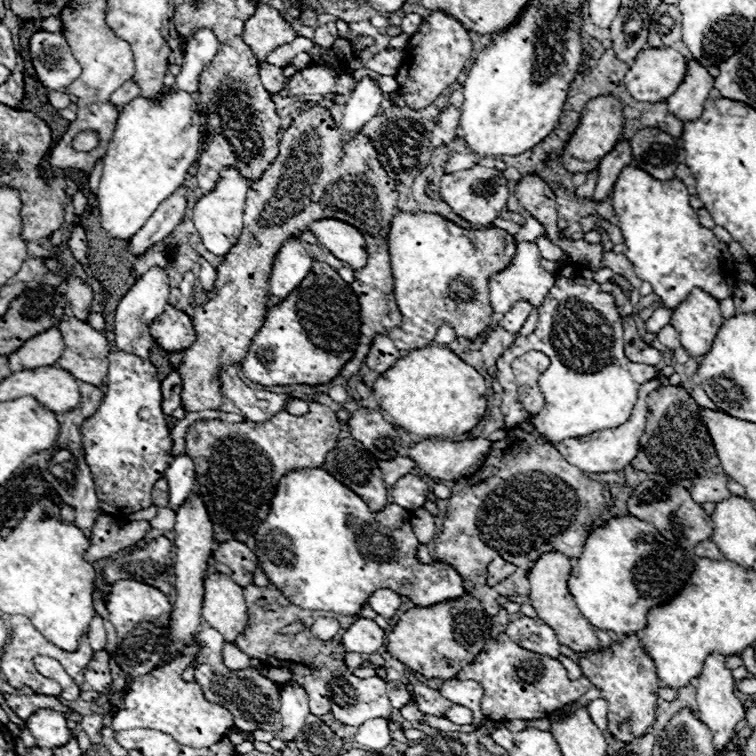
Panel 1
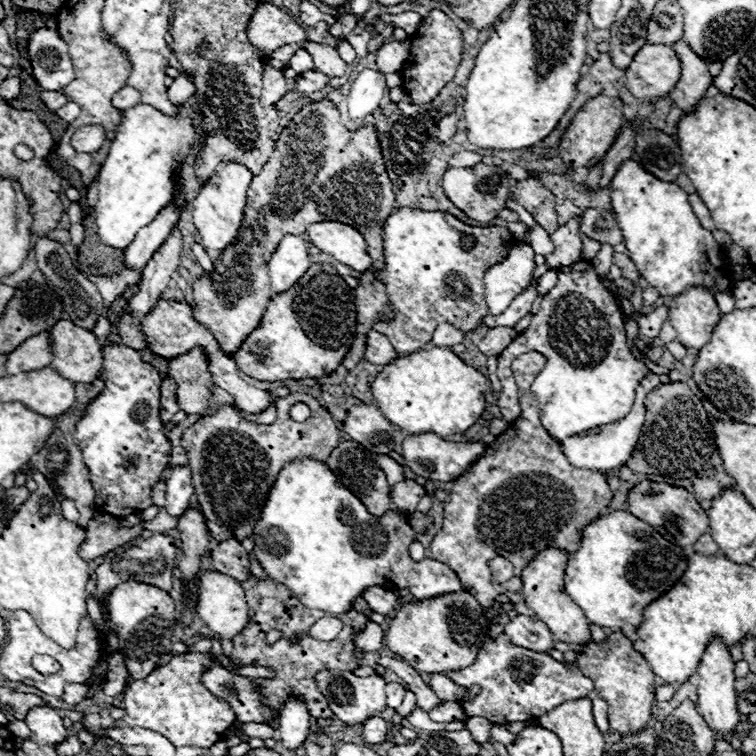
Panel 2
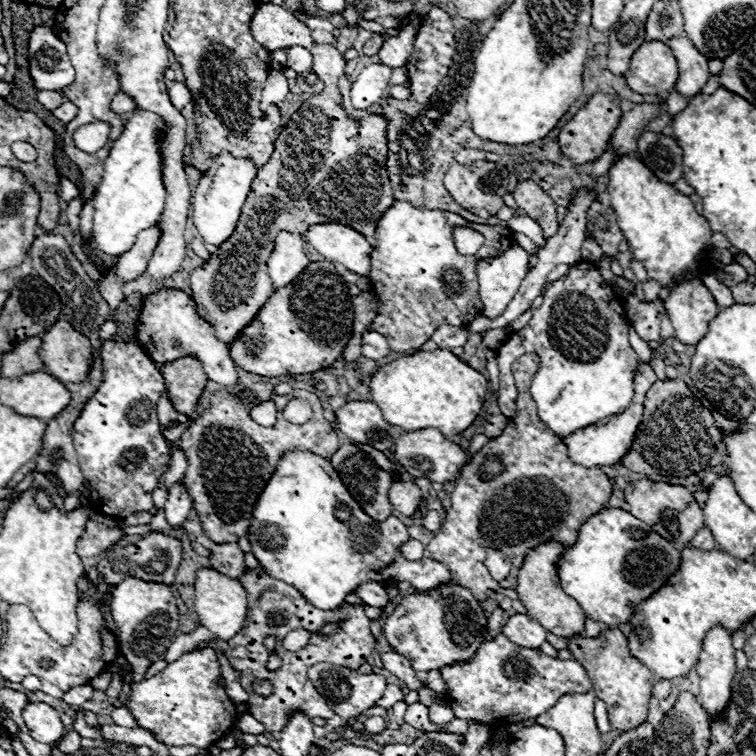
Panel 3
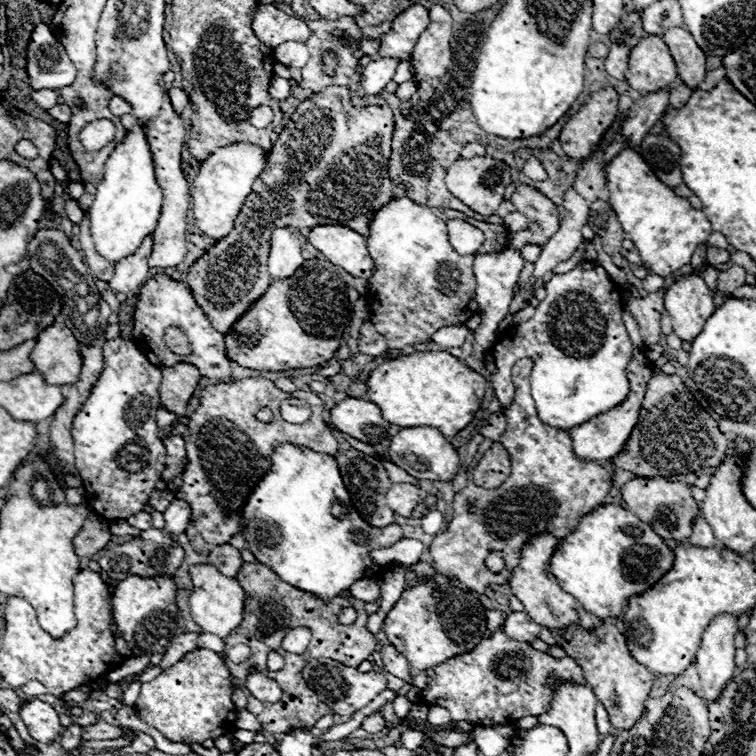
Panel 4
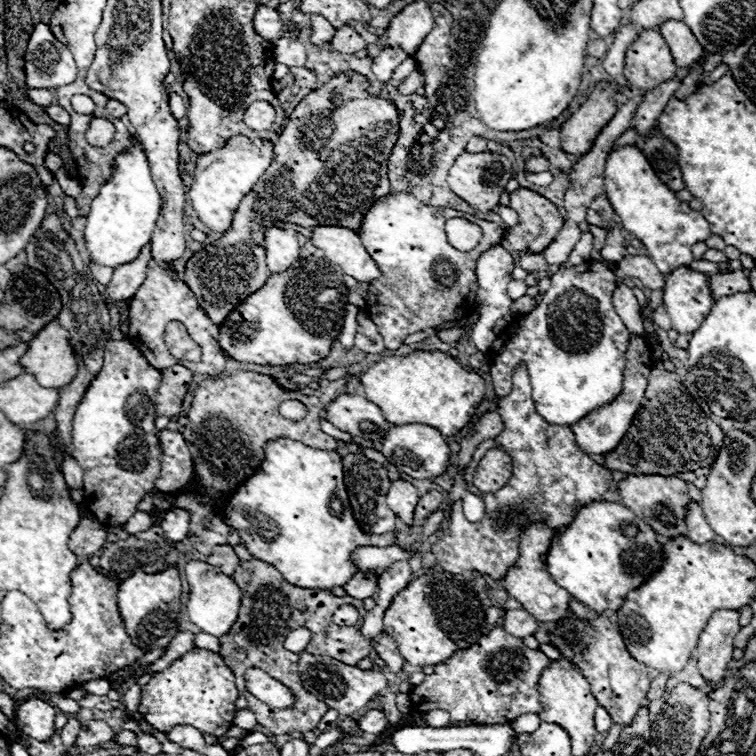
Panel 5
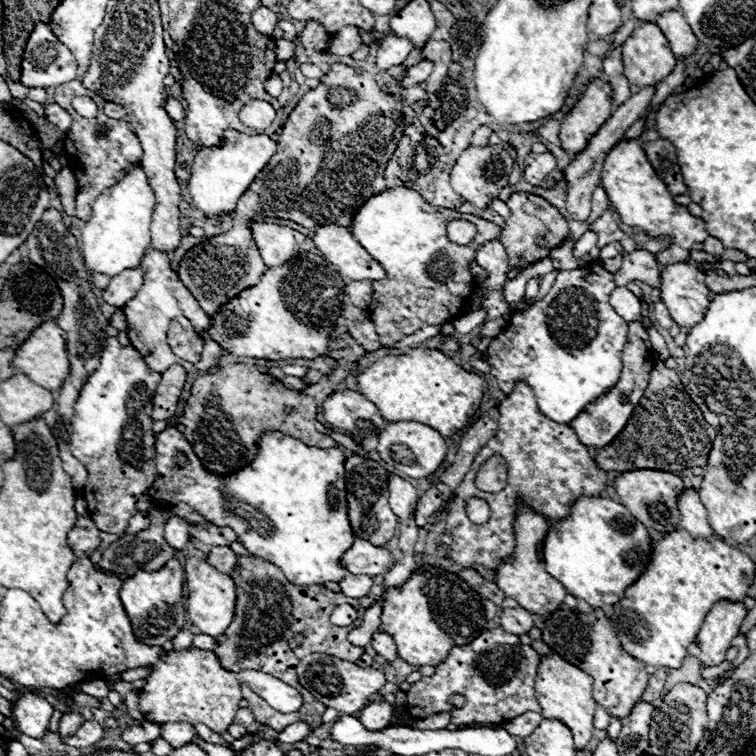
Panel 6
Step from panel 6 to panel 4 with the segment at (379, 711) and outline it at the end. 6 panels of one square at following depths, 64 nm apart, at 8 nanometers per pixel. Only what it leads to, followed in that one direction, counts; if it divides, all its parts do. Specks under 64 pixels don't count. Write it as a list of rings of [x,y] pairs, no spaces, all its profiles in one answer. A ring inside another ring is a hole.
[[[370,714],[364,722],[362,722],[362,730],[372,732],[372,734],[380,734],[386,730],[386,720],[380,714]]]

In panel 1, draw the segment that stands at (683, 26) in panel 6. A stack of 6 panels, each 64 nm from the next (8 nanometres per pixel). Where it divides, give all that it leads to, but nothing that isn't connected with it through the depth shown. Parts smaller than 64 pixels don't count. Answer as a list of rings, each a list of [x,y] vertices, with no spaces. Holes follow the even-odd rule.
[[[688,56],[688,74],[684,84],[668,98],[668,112],[680,122],[698,120],[704,112],[704,102],[714,88],[714,78],[694,58]]]

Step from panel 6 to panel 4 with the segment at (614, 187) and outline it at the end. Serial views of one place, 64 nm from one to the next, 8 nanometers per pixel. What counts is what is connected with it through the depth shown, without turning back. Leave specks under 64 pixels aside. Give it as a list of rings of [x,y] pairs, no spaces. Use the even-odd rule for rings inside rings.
[[[624,148],[606,168],[606,190],[610,192],[610,206],[618,216],[622,230],[634,242],[634,250],[652,274],[668,278],[674,270],[690,264],[694,250],[706,244],[712,234],[710,222],[700,210],[694,210],[686,198],[674,194],[672,188],[660,184],[656,174],[648,168],[642,156]]]

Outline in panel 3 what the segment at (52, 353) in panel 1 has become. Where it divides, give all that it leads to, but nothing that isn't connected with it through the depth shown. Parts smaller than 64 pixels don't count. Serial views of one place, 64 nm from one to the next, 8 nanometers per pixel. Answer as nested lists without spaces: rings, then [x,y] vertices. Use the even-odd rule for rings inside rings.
[[[34,336],[32,340],[18,344],[12,352],[2,354],[2,378],[14,378],[20,374],[42,370],[40,346],[42,346],[42,338]]]

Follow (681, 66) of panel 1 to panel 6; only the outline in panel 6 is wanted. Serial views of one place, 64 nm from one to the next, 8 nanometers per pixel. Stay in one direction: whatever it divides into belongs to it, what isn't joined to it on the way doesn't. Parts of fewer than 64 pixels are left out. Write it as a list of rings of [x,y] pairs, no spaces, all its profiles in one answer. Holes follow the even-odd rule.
[[[642,24],[622,48],[624,76],[638,88],[662,82],[676,66],[668,40],[656,24]]]

